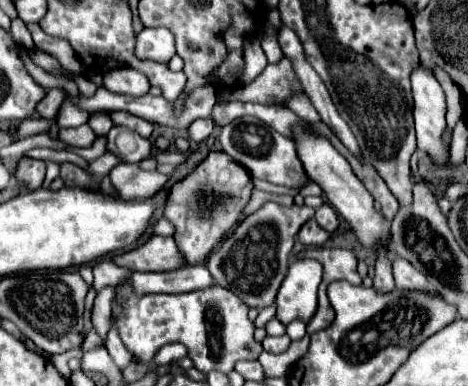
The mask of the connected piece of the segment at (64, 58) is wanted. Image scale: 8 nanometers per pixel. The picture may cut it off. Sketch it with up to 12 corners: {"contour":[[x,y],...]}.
{"contour":[[37,22],[27,24],[35,46],[59,60],[63,68],[84,71],[65,38],[45,34]]}

